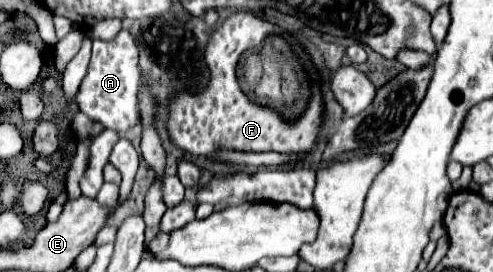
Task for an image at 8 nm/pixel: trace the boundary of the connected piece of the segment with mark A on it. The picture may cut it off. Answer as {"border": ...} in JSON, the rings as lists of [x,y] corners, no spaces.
{"border":[[[121,29],[117,37],[111,41],[93,39],[93,55],[87,75],[77,91],[77,105],[93,121],[103,123],[105,127],[117,133],[125,133],[137,123],[139,117],[139,103],[137,103],[139,79],[141,79],[139,49],[129,31]]]}

